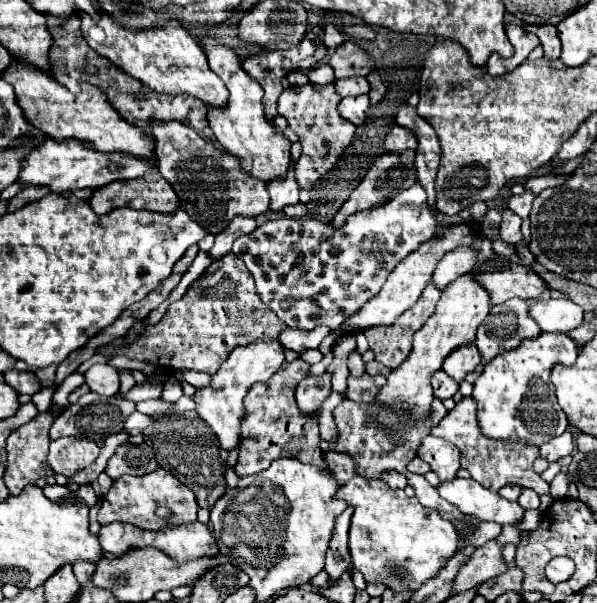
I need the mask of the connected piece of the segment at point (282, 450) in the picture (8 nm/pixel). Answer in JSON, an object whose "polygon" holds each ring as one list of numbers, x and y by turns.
{"polygon":[[302,359,284,363,276,371,276,375,272,375,266,383,256,383,248,391,248,397,244,401,248,415,242,423,242,441,238,447,238,461,234,465,238,477,256,475,278,457,292,457,316,467,326,467,322,459,324,453,318,447,320,443,318,417,316,419,304,417,294,399,294,387,298,385,298,381,308,376,308,367,310,365,304,363]]}

